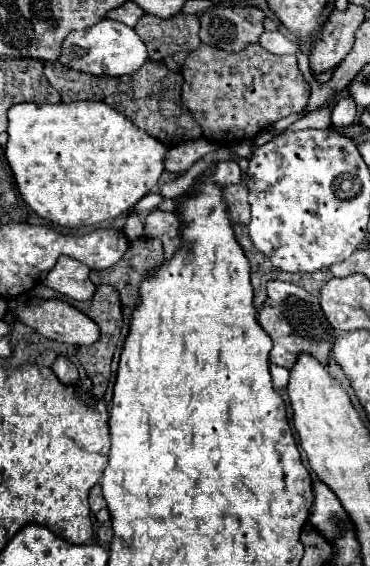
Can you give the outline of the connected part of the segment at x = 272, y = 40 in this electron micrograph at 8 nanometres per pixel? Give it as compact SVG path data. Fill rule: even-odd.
M263 32L263 36L259 38L259 44L273 52L273 54L295 54L297 52L297 42L289 40L287 36L283 36L281 32Z

